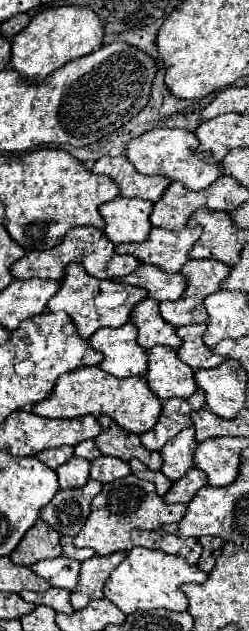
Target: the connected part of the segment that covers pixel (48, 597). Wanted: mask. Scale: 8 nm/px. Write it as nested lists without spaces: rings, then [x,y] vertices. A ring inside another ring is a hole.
[[[49,588],[47,592],[27,592],[27,590],[23,590],[19,594],[21,594],[23,600],[27,600],[35,606],[43,604],[43,606],[53,608],[55,612],[75,612],[75,608],[69,602],[71,592],[63,590],[63,588]]]

